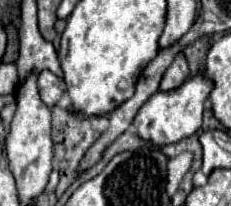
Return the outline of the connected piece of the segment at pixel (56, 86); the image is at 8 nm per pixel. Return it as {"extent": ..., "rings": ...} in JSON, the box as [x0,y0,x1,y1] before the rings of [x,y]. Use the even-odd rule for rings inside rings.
{"extent":[38,70,64,108],"rings":[[[42,70],[38,76],[38,90],[40,90],[40,98],[42,102],[52,108],[60,96],[64,94],[64,84],[58,76],[54,76],[50,70]]]}

